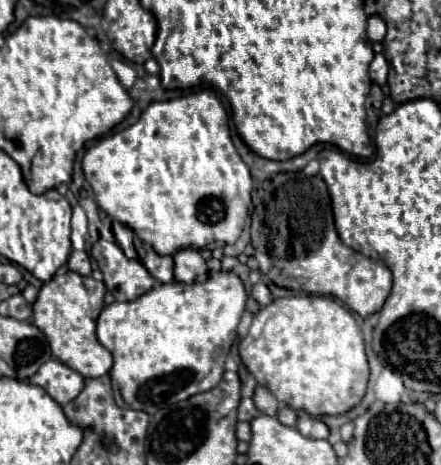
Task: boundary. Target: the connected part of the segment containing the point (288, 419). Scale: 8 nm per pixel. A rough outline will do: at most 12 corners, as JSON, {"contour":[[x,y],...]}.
{"contour":[[289,406],[277,412],[279,422],[285,426],[297,424],[297,412]]}

